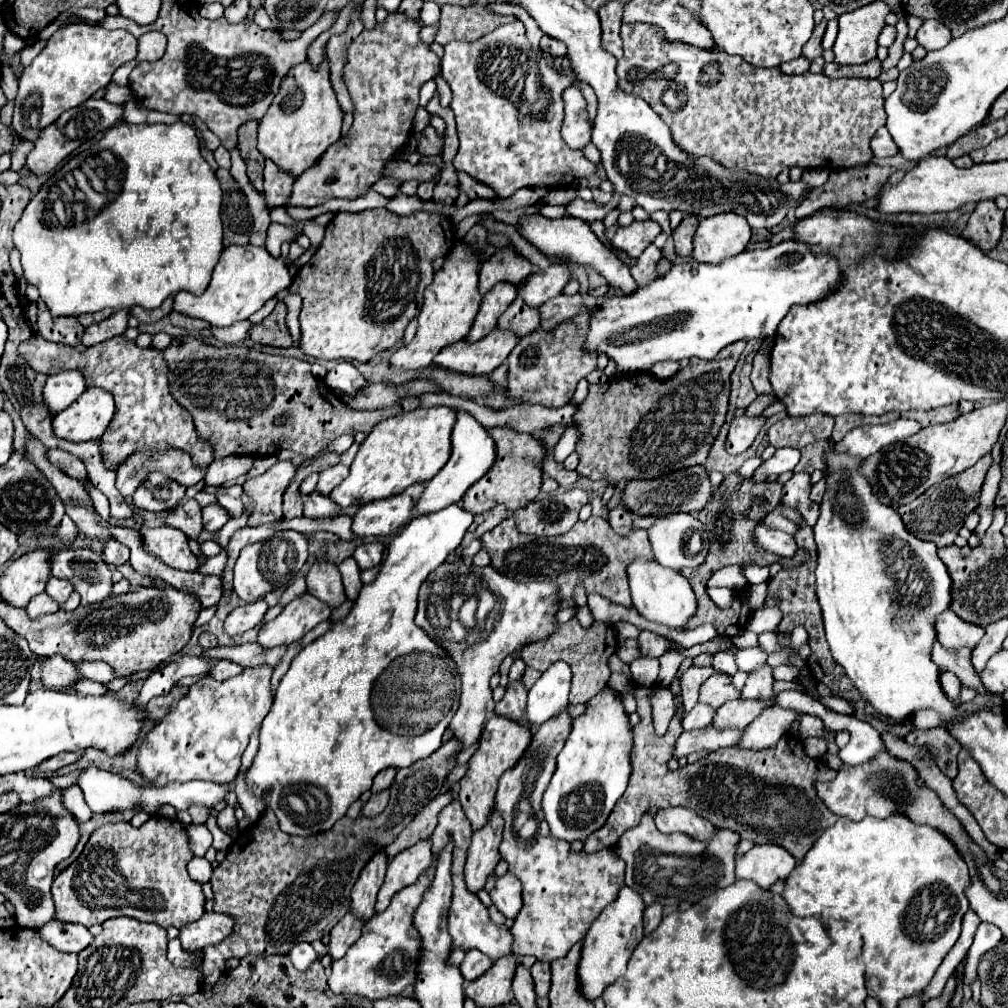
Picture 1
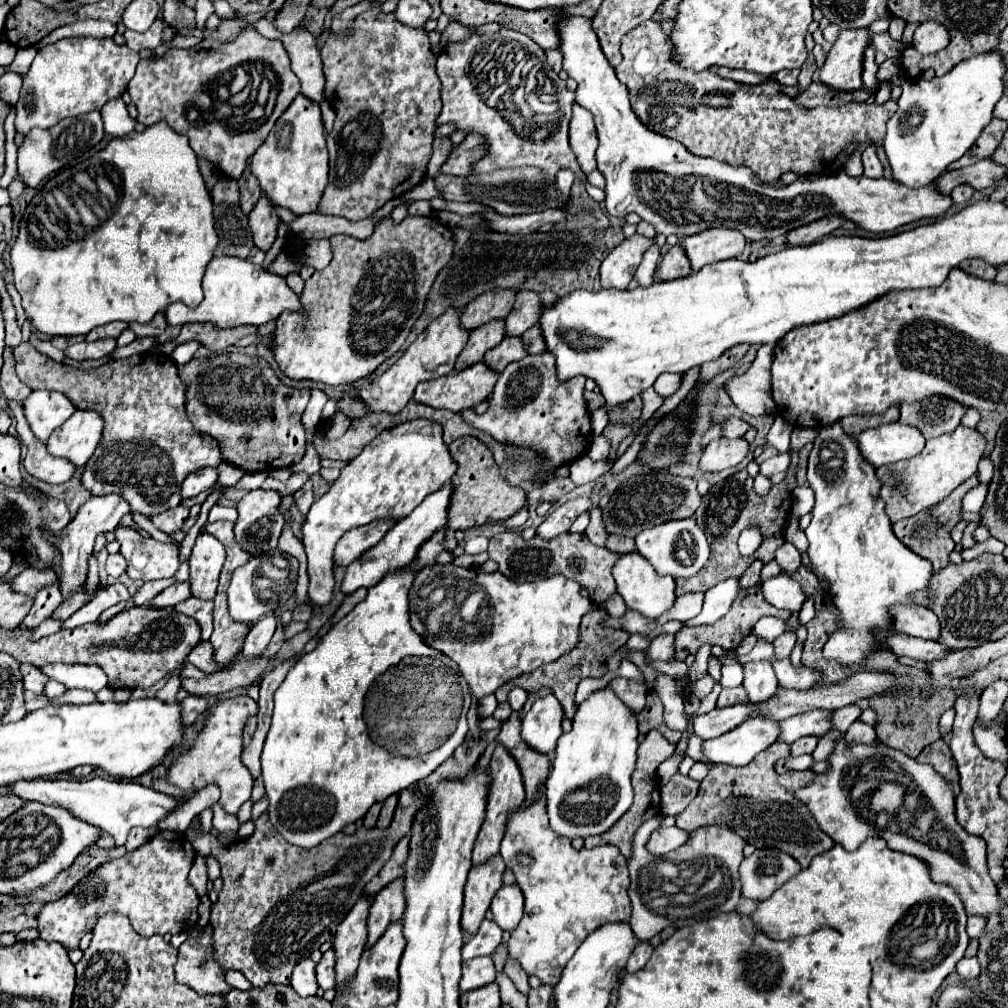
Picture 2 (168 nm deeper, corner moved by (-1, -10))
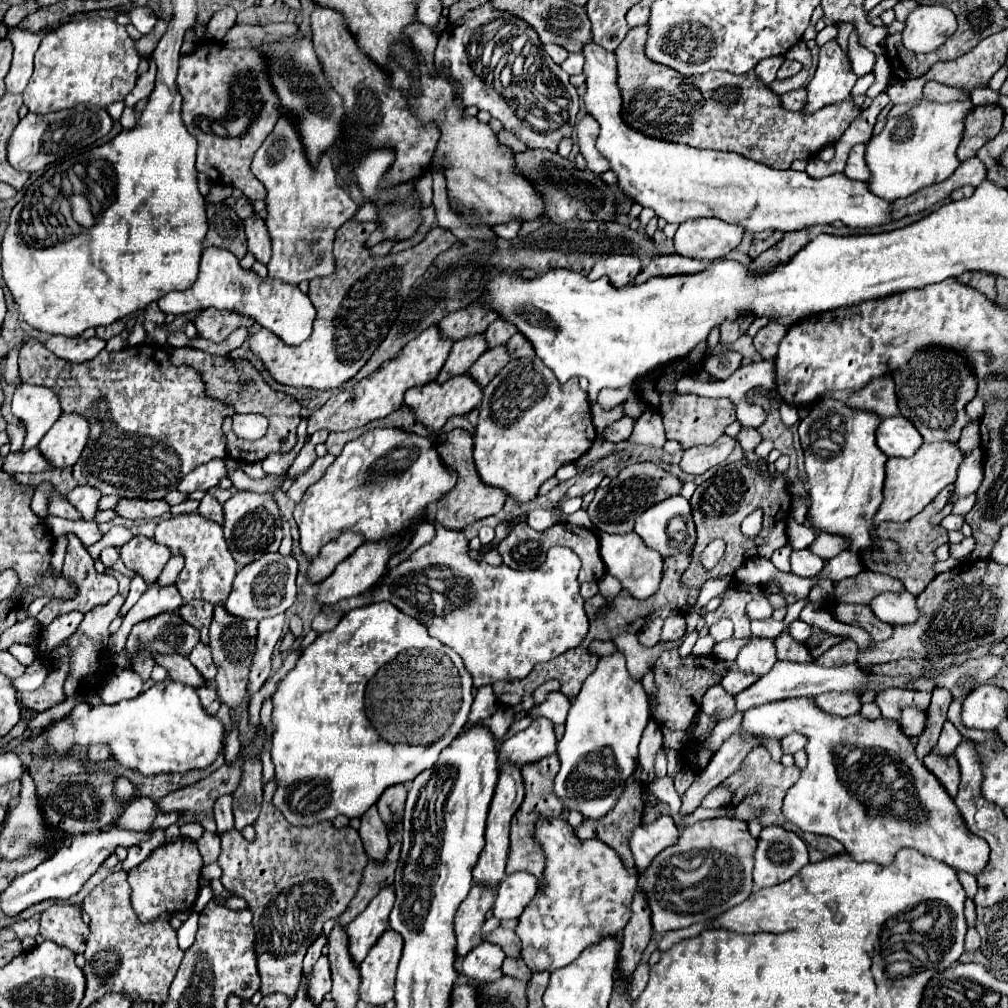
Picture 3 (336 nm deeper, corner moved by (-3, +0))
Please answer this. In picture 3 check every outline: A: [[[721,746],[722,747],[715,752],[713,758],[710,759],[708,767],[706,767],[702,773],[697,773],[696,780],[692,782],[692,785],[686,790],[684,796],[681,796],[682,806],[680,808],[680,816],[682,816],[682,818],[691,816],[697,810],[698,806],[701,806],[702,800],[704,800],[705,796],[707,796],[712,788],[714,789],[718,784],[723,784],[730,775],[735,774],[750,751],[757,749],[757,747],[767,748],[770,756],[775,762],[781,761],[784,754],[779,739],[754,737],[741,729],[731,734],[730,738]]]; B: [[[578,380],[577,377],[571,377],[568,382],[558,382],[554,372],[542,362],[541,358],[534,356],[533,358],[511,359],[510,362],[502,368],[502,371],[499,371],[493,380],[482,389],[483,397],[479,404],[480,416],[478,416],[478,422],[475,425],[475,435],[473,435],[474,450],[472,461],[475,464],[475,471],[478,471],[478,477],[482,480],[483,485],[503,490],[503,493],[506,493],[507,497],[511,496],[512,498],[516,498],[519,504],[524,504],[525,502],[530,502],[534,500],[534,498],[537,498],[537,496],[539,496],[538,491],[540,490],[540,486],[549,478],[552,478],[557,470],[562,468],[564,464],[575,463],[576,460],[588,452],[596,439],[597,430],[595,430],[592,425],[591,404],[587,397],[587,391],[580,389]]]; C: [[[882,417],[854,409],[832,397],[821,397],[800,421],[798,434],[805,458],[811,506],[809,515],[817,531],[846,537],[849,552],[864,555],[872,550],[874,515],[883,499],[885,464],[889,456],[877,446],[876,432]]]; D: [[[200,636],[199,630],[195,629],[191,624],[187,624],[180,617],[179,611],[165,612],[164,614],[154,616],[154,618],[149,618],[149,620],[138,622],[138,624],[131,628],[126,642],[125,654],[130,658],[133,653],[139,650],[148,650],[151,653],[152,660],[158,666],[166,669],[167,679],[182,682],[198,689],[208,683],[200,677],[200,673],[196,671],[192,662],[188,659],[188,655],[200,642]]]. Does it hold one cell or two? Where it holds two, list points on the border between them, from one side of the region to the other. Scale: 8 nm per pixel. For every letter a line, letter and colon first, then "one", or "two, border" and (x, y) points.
A: one
B: one
C: one
D: two, border (151, 653), (179, 653), (187, 657)

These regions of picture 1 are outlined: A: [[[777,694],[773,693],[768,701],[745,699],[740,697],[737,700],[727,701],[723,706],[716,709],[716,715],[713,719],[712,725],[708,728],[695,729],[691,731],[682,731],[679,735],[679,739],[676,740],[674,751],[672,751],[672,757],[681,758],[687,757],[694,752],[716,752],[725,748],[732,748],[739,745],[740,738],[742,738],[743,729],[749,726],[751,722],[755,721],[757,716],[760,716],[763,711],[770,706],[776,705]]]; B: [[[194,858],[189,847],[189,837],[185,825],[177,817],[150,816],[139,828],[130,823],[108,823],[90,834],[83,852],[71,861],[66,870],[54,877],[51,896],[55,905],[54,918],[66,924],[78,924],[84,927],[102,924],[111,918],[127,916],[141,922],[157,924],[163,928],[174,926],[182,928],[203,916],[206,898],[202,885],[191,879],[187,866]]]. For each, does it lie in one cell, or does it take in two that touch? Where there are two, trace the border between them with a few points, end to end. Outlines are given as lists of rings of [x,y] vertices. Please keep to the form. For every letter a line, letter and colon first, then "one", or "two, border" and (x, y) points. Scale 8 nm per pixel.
A: two, border (712, 726), (727, 728), (742, 729)
B: one

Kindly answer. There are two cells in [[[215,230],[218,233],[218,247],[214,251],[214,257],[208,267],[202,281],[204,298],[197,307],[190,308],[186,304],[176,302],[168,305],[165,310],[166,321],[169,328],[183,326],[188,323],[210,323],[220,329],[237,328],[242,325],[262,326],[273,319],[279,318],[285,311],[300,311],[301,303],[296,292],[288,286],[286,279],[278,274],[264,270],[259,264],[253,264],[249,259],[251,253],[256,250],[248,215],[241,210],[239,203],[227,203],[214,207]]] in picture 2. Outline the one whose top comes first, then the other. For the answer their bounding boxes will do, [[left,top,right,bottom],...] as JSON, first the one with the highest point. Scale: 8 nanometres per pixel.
[[213,202,256,259],[165,256,301,329]]

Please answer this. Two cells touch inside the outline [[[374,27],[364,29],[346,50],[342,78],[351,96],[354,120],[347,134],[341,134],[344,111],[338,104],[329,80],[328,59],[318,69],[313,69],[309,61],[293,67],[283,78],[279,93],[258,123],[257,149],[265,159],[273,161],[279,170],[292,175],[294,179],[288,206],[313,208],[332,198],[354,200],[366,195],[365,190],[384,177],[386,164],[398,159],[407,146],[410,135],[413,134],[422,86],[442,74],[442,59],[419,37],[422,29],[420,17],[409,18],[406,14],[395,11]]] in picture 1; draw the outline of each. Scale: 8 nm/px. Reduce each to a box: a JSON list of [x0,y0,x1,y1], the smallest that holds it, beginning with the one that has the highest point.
[[288,11,442,208],[257,59,343,179]]

